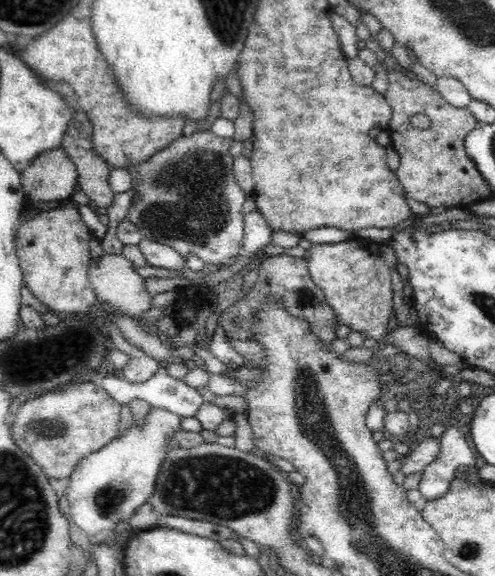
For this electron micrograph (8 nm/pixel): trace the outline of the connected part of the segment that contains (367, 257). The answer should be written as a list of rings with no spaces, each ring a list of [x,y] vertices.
[[[355,236],[340,244],[312,245],[307,250],[304,260],[311,280],[319,290],[322,290],[324,301],[335,313],[338,326],[347,326],[350,332],[360,333],[364,336],[364,340],[372,338],[378,345],[380,343],[385,346],[392,345],[397,352],[402,352],[409,358],[425,364],[428,372],[442,377],[440,380],[453,380],[455,375],[446,373],[432,360],[429,351],[430,337],[421,327],[407,331],[395,331],[388,328],[394,305],[391,268],[384,262],[380,246],[374,240]]]

